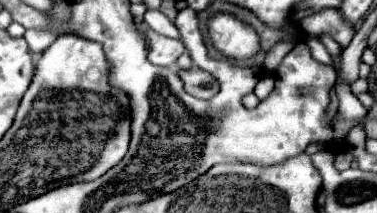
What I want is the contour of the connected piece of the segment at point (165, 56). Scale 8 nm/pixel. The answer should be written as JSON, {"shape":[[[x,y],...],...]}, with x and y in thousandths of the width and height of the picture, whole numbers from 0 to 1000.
{"shape":[[[387,108],[371,127],[371,146],[387,164],[393,183],[393,221],[398,221],[398,258],[393,277],[408,305],[462,305],[472,286],[472,268],[488,249],[488,211],[477,183],[446,183],[430,174],[419,155],[408,155]]]}

